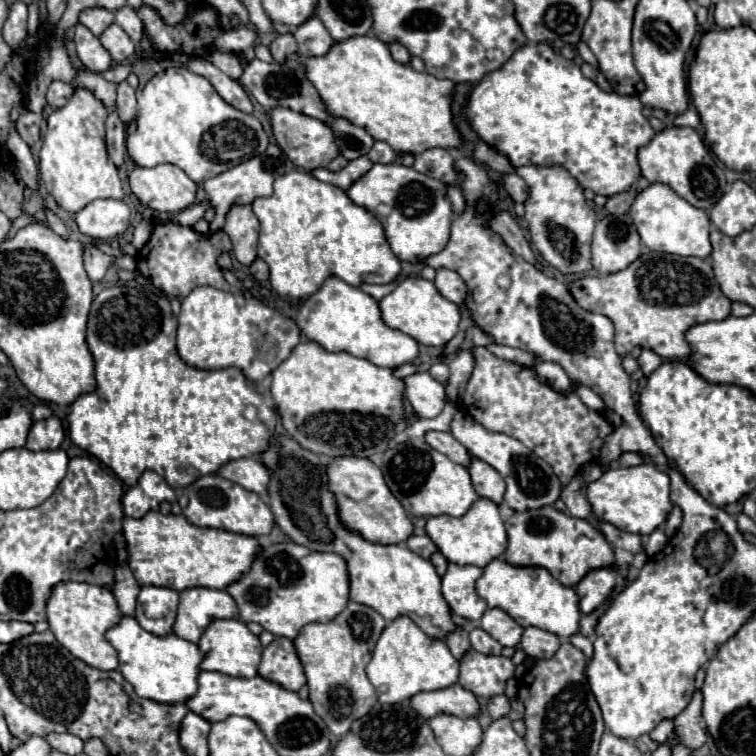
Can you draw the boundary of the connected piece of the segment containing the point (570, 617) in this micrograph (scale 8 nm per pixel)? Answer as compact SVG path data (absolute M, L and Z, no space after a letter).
M496 558L484 568L484 574L478 578L476 592L488 602L490 608L502 608L524 628L536 626L560 638L580 634L582 612L576 590L554 580L552 574L544 568L516 568L506 560Z

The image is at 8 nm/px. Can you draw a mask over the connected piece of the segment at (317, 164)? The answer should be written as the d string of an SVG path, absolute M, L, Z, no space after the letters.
M272 108L270 110L270 124L274 130L274 138L276 138L278 146L282 148L282 152L286 154L286 158L294 166L304 168L306 172L310 172L314 168L326 168L330 164L330 160L338 156L332 132L328 130L328 126L324 126L322 122L316 122L314 118L308 118L304 114L296 114L294 110L288 110L288 108Z

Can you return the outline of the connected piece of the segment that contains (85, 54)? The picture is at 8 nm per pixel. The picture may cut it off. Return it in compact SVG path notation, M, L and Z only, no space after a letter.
M80 24L76 26L74 44L76 44L78 58L90 72L102 74L112 66L112 56L108 54L108 50L104 50L100 40L86 26L80 26Z

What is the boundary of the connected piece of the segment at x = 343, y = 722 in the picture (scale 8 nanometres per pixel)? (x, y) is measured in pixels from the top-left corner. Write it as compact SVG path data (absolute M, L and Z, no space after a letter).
M350 600L336 620L324 624L308 624L300 632L300 636L294 638L298 656L308 678L314 710L316 714L320 714L320 718L324 718L330 732L338 738L350 730L356 718L368 714L368 710L378 702L376 690L370 684L364 668L372 658L372 650L384 626L386 620L376 610Z

